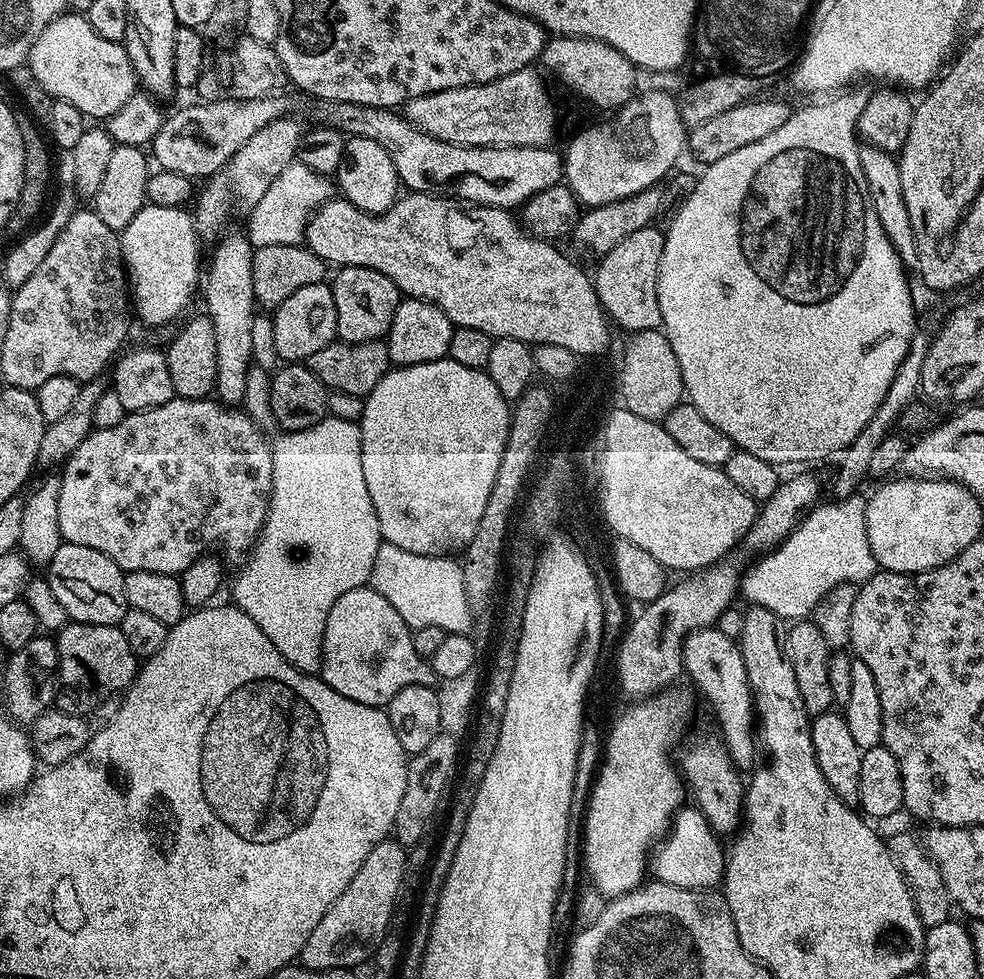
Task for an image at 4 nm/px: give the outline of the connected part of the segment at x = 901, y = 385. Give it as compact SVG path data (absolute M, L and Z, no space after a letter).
M924 330L917 331L916 335L912 337L910 350L906 354L906 358L902 358L902 366L898 366L898 374L894 374L894 382L890 382L890 390L886 390L886 398L882 398L882 406L878 406L878 410L874 410L874 418L870 418L870 422L866 422L866 426L862 426L858 438L854 438L854 442L850 442L850 446L846 446L844 451L839 453L840 469L836 472L836 481L832 484L833 494L831 494L836 500L850 499L861 491L859 489L860 480L869 479L870 476L871 456L875 454L880 443L893 431L900 415L921 395L922 362L926 358L929 339L929 333L924 333Z

